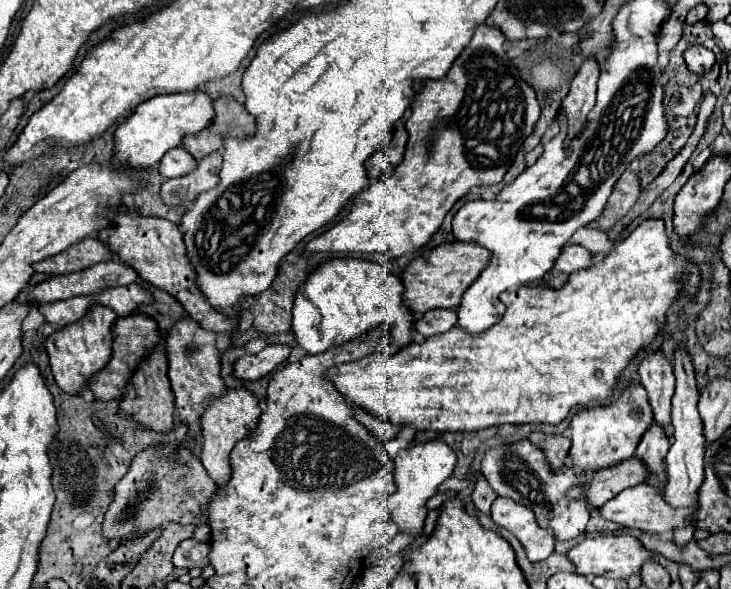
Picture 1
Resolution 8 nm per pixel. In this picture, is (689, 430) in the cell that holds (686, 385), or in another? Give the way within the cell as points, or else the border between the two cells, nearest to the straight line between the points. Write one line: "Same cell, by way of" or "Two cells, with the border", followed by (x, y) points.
Same cell, by way of (689, 408)

